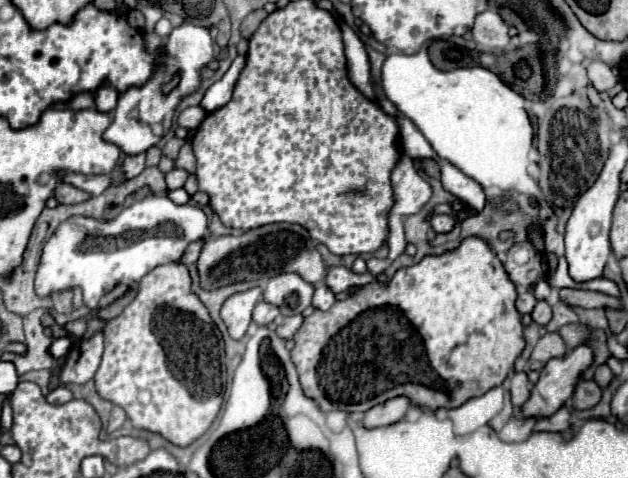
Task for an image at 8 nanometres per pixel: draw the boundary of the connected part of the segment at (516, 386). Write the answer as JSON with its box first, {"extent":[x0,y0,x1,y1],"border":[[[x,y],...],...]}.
{"extent":[510,372,530,408],"border":[[[512,372],[510,396],[512,396],[514,408],[520,408],[528,400],[528,396],[530,396],[530,382],[528,382],[528,376],[524,372]]]}

